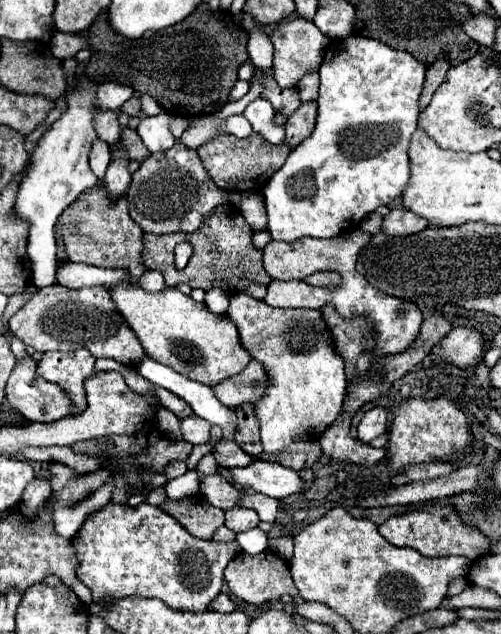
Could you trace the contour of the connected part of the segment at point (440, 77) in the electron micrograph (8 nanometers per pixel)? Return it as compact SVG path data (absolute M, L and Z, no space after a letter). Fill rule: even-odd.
M440 56L440 58L430 66L430 70L426 72L426 78L428 78L428 80L424 82L424 90L422 90L422 96L420 96L420 110L424 110L424 108L430 104L432 94L434 94L436 88L444 82L448 70L450 70L450 64L448 64L448 60L446 60L444 56Z

